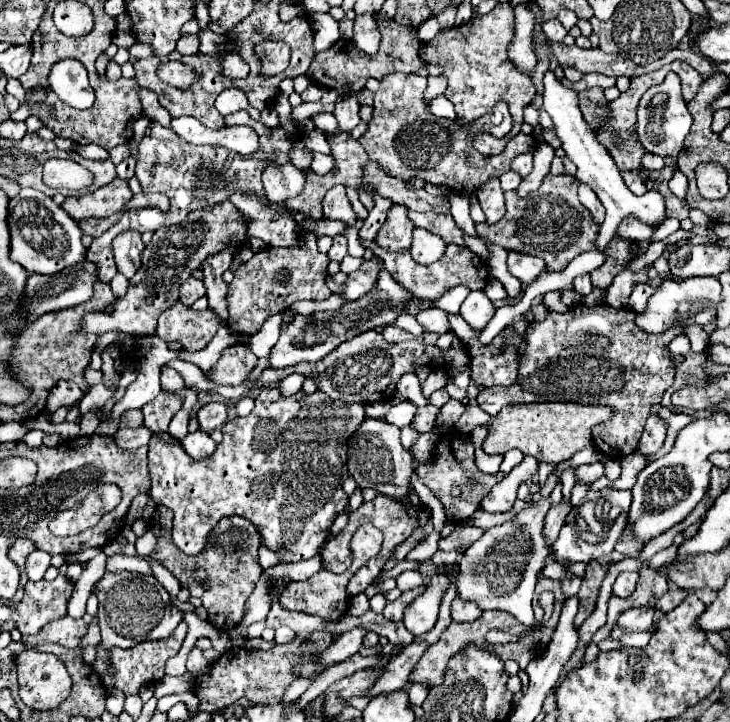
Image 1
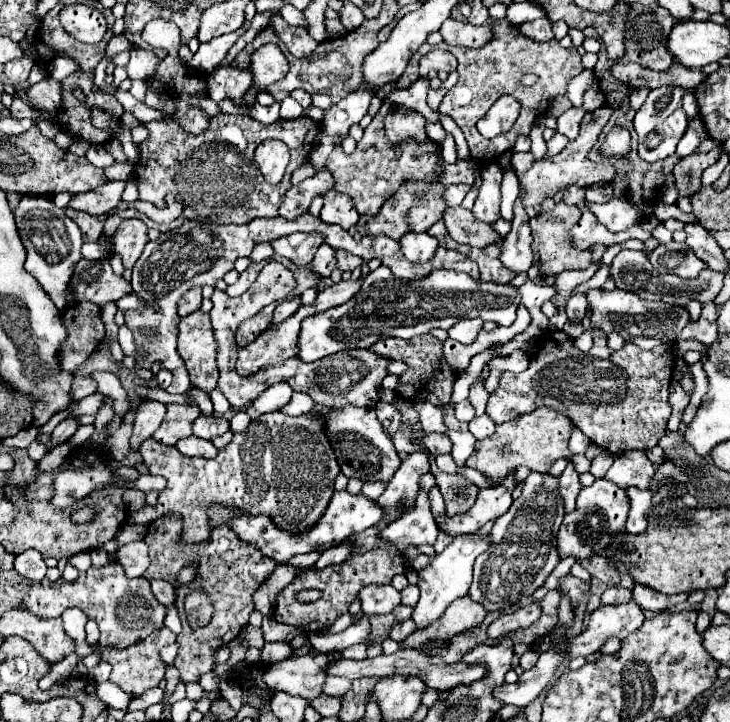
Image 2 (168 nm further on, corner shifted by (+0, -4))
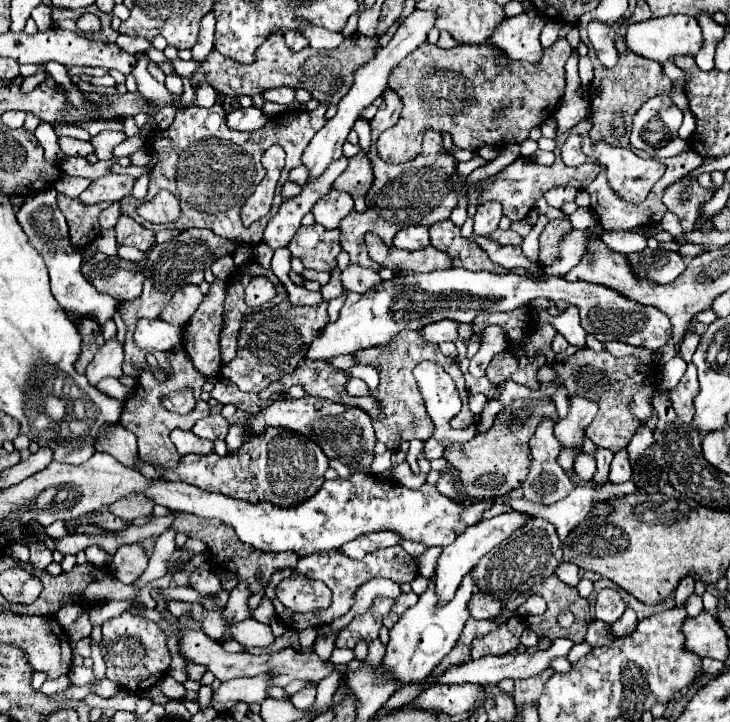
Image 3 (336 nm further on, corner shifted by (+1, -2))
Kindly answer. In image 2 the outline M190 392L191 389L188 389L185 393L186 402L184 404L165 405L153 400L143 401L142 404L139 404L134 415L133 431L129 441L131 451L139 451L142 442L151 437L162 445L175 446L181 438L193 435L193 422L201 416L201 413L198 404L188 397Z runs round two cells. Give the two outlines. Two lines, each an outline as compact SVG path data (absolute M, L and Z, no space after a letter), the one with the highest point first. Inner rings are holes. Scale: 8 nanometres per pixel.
M188 389L186 394L186 402L184 404L166 404L165 418L159 428L152 433L152 438L162 445L175 446L178 440L193 435L193 422L201 416L198 404L190 400L188 395L191 389Z
M153 400L139 404L134 415L133 431L129 441L131 451L139 451L142 442L152 437L165 418L165 404Z

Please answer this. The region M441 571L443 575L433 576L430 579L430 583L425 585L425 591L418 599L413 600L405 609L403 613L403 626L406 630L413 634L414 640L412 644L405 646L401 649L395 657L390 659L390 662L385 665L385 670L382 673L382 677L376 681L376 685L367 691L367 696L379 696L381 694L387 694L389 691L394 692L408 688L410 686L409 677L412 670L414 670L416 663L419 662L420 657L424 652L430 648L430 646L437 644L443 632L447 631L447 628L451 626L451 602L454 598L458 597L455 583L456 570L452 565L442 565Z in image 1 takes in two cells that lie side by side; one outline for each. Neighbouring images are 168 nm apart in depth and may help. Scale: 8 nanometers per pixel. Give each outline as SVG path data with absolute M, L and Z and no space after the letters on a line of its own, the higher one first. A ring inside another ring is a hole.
M442 565L441 571L444 574L433 576L430 583L425 585L423 594L404 609L401 622L415 637L422 636L434 628L443 593L446 593L448 585L455 583L456 570L452 565Z
M454 584L448 585L446 593L443 593L442 601L440 602L439 615L430 632L414 637L412 644L401 649L395 657L390 659L390 662L385 665L385 670L382 677L376 681L376 685L367 691L367 696L379 696L387 694L389 691L394 692L408 688L410 686L409 677L414 670L416 663L420 657L430 646L437 644L443 632L451 626L451 602L457 598L457 590Z

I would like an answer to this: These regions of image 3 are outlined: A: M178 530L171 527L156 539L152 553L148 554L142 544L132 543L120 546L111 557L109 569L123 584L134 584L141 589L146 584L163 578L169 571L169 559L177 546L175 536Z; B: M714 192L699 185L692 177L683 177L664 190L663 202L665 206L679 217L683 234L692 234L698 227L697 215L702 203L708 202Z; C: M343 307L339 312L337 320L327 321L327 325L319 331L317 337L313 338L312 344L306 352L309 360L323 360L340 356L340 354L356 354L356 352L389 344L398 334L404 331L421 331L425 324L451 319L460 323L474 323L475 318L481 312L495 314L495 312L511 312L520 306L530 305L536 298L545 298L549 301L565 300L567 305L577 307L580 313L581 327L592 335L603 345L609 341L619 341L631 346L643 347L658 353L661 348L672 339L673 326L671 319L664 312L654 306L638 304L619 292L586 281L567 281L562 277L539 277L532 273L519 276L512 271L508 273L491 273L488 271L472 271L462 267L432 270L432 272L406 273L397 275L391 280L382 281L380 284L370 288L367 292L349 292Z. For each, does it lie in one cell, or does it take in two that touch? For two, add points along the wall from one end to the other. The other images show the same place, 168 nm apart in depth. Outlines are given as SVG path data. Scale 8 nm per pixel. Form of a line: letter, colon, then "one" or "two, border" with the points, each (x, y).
A: two, border (149, 554), (146, 568), (136, 582)
B: one
C: one

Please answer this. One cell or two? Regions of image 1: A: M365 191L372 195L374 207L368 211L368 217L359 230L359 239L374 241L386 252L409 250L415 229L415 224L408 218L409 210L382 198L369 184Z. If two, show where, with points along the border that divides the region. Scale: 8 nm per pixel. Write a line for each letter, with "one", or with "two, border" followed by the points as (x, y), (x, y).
A: two, border (393, 204), (387, 210), (385, 220), (377, 230), (374, 240)

